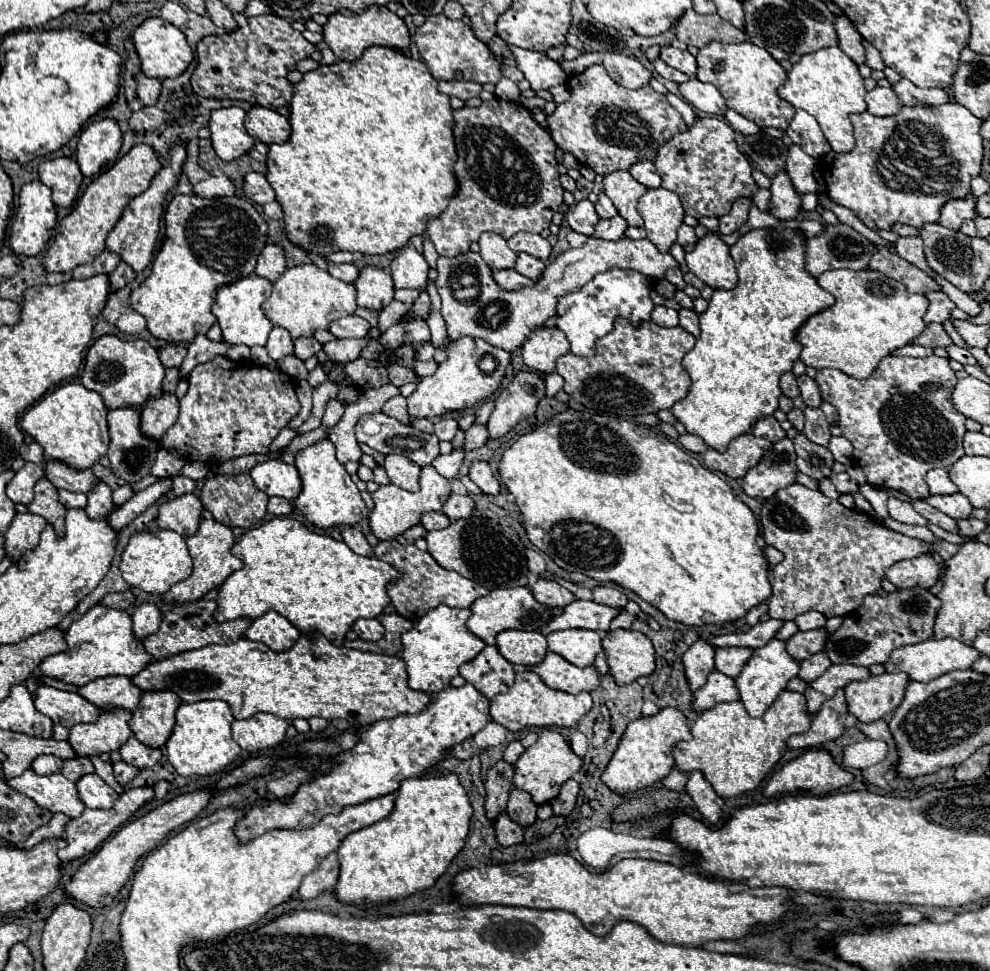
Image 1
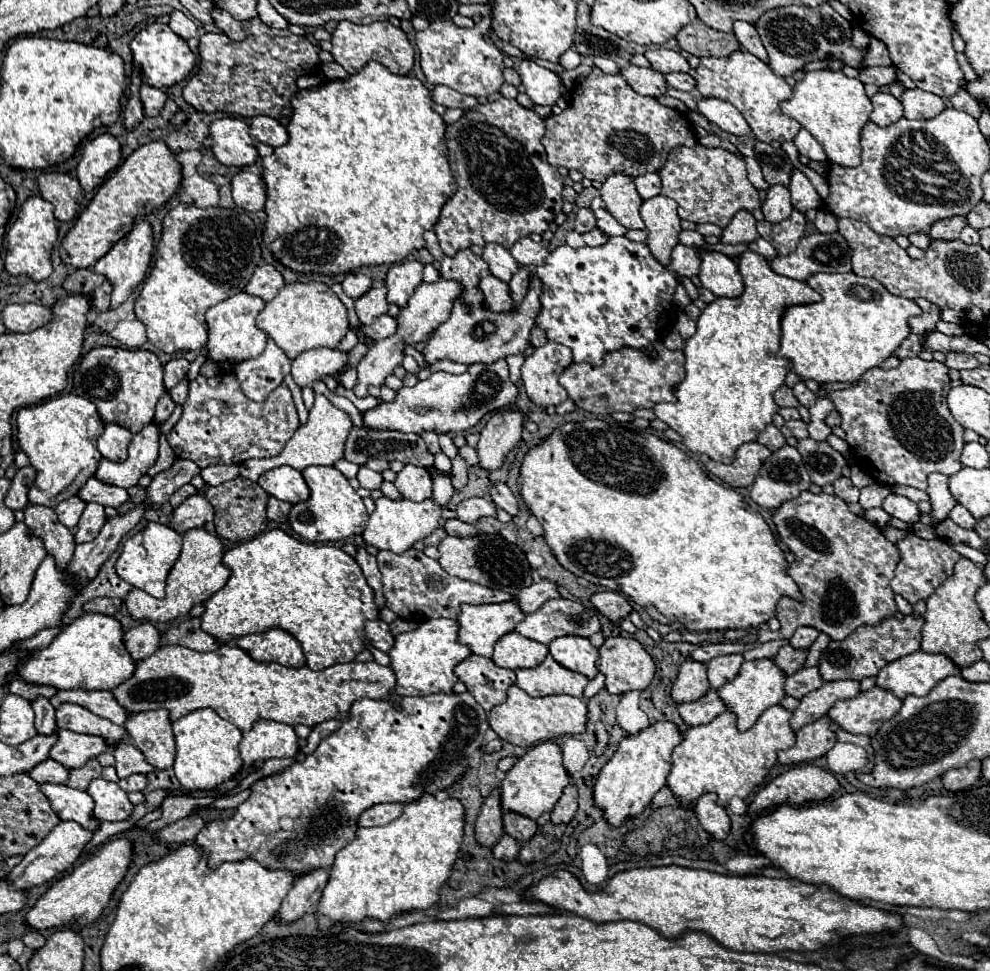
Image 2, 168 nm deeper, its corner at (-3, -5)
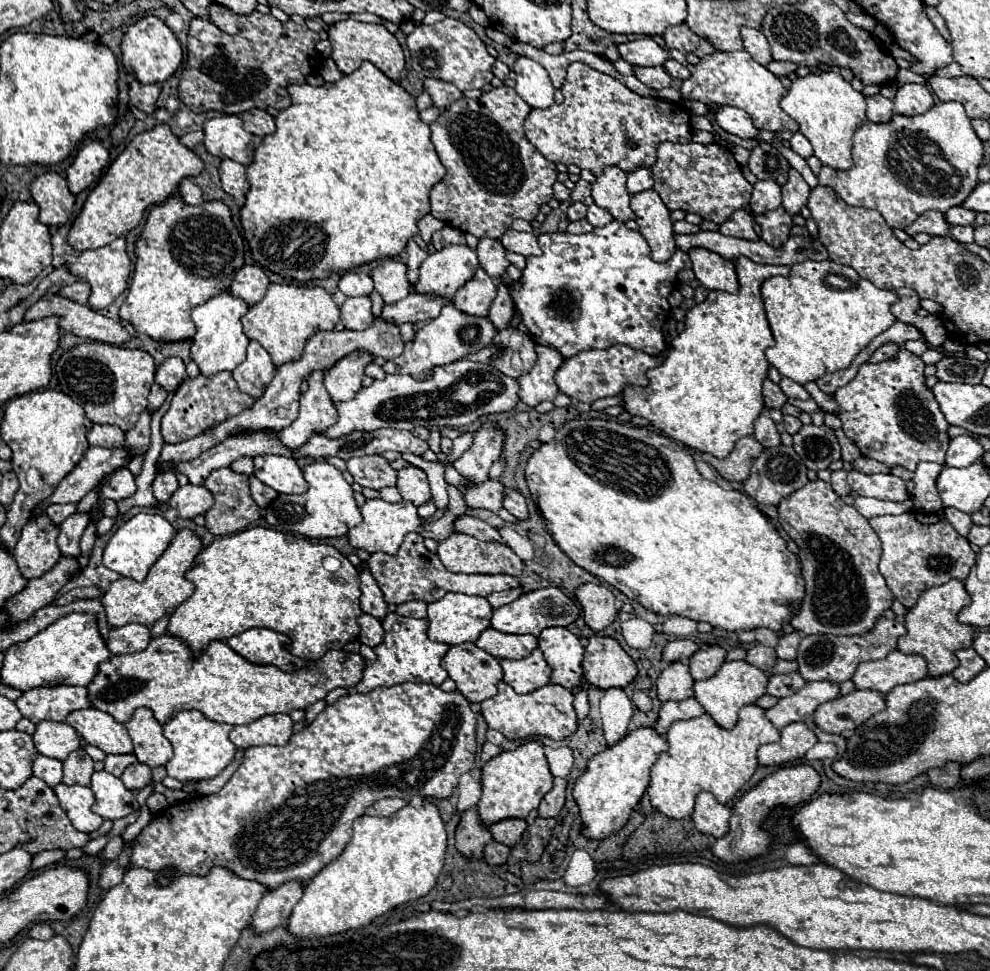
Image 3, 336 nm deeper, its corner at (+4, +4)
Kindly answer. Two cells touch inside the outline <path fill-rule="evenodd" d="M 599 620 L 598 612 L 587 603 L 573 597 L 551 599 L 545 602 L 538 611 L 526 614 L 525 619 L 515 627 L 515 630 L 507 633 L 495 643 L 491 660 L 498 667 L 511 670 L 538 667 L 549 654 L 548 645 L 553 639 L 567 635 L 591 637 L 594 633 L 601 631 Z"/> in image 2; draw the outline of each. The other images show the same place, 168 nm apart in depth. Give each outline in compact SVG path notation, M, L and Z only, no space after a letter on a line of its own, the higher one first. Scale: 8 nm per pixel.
M573 597L551 599L545 602L538 611L526 614L525 619L515 627L515 631L523 637L549 645L553 639L567 635L591 637L594 633L601 631L601 621L599 620L598 612L587 603L573 599Z
M513 630L495 643L491 660L506 669L530 669L538 667L548 654L548 645L523 637Z

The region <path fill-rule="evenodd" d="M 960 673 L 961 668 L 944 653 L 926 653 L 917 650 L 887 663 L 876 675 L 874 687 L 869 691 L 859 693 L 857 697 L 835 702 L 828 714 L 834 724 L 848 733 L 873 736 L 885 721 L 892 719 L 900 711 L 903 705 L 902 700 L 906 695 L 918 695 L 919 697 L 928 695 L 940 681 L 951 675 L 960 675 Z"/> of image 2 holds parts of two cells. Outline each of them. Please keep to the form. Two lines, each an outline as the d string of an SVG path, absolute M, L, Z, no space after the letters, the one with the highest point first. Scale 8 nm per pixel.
M917 650L887 663L876 675L876 684L903 700L906 695L928 695L940 681L960 673L961 668L944 653Z
M875 684L857 697L835 702L828 714L834 724L848 733L873 736L885 721L900 711L902 705L902 699Z

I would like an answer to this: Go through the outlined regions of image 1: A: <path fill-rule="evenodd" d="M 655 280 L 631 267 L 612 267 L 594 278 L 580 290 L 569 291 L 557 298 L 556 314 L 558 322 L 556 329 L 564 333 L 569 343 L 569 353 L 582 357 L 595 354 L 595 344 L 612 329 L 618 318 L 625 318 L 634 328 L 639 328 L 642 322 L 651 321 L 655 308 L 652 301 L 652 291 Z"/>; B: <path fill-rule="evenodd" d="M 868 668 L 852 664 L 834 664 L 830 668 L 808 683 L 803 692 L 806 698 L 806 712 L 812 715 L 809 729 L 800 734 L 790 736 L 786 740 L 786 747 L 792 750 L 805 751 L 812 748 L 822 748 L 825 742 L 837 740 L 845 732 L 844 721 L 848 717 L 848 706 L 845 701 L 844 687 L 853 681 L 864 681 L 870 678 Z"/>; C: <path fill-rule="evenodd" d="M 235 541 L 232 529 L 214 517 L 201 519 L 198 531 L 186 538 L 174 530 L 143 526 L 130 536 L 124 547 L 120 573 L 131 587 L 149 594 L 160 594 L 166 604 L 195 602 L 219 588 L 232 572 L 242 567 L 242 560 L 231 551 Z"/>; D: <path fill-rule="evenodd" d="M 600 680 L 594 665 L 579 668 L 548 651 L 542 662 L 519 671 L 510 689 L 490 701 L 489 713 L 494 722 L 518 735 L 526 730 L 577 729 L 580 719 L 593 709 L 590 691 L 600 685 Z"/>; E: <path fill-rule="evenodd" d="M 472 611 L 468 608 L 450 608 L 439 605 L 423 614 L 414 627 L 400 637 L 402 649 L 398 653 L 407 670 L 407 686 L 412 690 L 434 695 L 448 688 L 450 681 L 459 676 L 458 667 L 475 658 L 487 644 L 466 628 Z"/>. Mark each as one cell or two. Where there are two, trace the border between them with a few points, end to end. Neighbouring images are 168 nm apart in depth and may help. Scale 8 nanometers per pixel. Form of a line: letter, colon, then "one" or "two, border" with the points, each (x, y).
A: one
B: two, border (843, 689), (839, 688), (812, 715)
C: two, border (185, 538), (186, 547), (192, 562), (191, 571), (183, 579), (174, 583), (162, 595)
D: two, border (526, 670), (534, 672), (549, 687), (554, 689), (574, 694), (582, 690), (589, 693)
E: one

